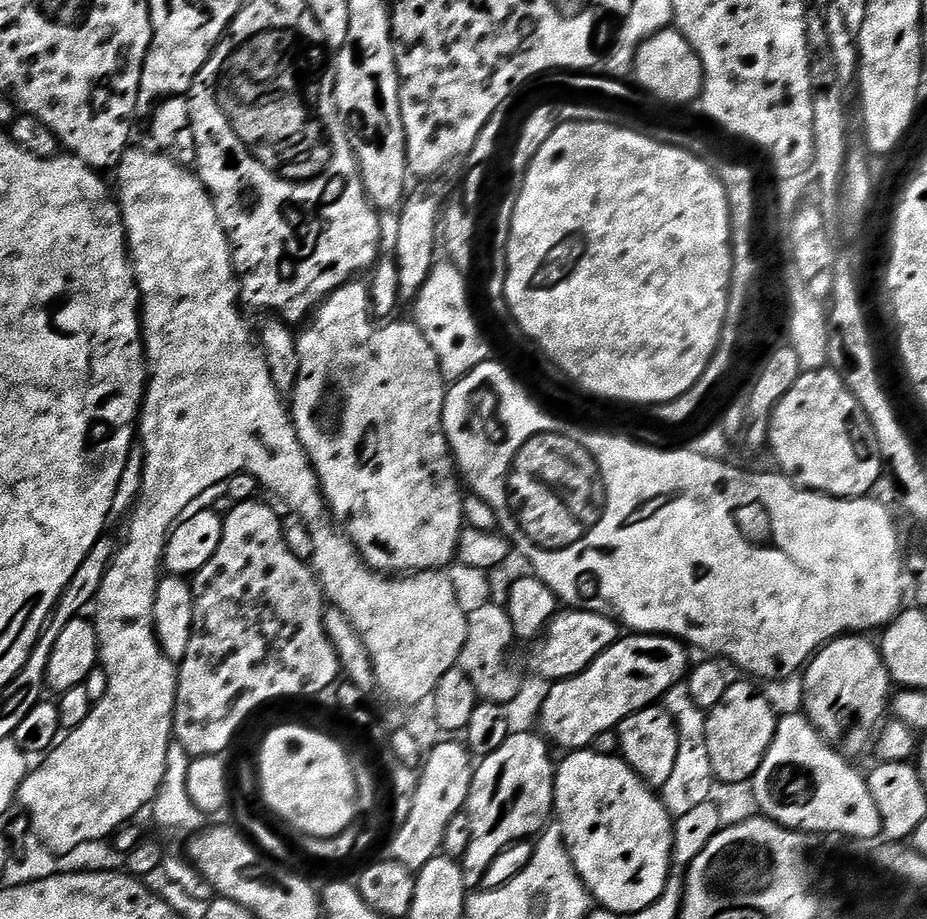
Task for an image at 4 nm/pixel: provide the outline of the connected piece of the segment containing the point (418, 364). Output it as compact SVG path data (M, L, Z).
M349 282L343 284L338 290L334 290L329 296L322 301L321 304L313 311L310 319L303 325L304 333L301 331L296 338L296 349L298 350L298 362L300 363L300 373L296 379L296 385L292 387L290 393L290 411L292 413L292 424L296 427L296 433L300 439L300 445L304 448L304 453L310 458L310 462L314 466L314 470L318 474L320 479L320 489L324 492L324 499L328 501L328 510L332 513L335 523L339 525L341 529L347 535L352 538L352 545L360 551L360 556L365 560L368 565L376 569L378 572L385 574L411 574L414 572L431 572L433 570L444 570L449 566L448 563L451 560L457 559L456 551L458 550L458 542L460 541L460 532L465 528L464 522L464 498L465 493L460 492L462 489L462 480L458 475L458 469L456 466L456 457L452 455L452 448L448 444L448 439L444 433L444 397L446 395L446 381L443 376L443 372L439 366L438 356L434 352L430 343L427 342L423 336L422 330L414 322L408 324L404 320L396 320L393 324L375 324L374 313L372 311L372 296L368 293L368 284L362 282Z

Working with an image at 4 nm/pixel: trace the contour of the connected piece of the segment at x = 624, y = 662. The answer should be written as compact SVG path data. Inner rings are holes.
M624 634L614 642L586 670L565 680L555 681L546 696L545 704L541 708L539 727L543 735L553 745L558 744L563 750L584 750L598 738L598 734L606 734L619 729L622 721L630 714L643 708L653 707L657 702L663 701L665 694L676 684L681 683L690 671L689 649L683 640L674 636L659 634Z

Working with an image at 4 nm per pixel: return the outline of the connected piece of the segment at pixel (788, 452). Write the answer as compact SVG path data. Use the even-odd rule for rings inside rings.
M825 366L813 372L801 371L798 382L790 386L790 394L778 402L768 427L767 447L772 448L776 459L775 467L789 480L808 488L812 492L824 492L828 496L837 496L843 500L855 500L869 495L868 492L880 480L885 464L880 459L875 434L866 414L859 406L854 394L847 388L846 382L831 366Z

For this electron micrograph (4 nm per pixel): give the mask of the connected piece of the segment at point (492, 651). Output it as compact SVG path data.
M488 603L468 613L466 645L459 655L457 667L473 683L476 695L483 701L508 705L520 693L525 677L510 664L506 652L515 645L515 632L507 607Z

